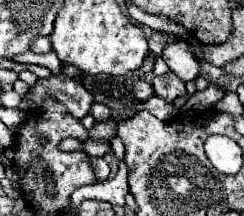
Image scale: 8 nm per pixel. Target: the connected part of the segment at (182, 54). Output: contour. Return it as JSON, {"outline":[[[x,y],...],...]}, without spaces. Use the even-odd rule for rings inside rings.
{"outline":[[[182,40],[166,46],[162,52],[162,60],[182,82],[192,82],[200,76],[200,64],[198,64],[196,56],[188,50],[186,42],[182,42]]]}

